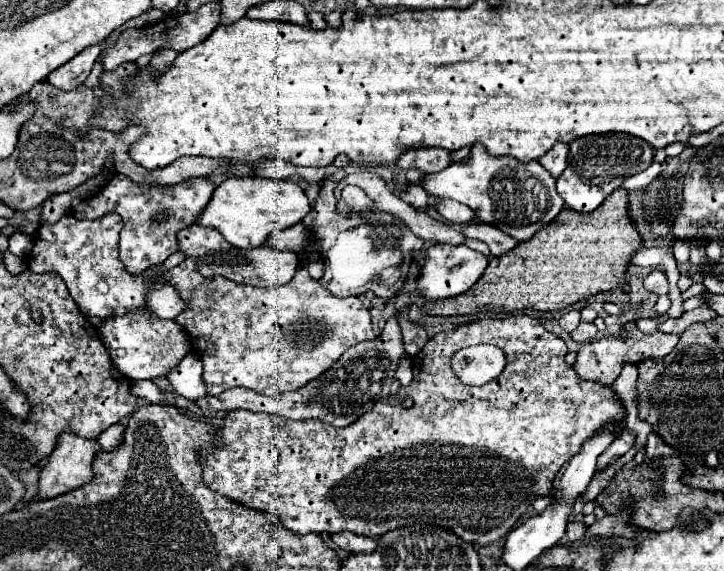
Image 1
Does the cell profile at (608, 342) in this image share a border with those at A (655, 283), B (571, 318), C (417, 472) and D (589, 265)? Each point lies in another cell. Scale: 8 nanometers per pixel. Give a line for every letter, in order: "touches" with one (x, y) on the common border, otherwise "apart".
A: apart
B: apart
C: touches (588, 380)
D: apart

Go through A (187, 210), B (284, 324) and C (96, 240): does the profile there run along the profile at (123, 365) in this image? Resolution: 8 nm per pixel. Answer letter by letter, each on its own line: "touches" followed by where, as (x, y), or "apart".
A: apart
B: touches (185, 332)
C: touches (124, 312)

